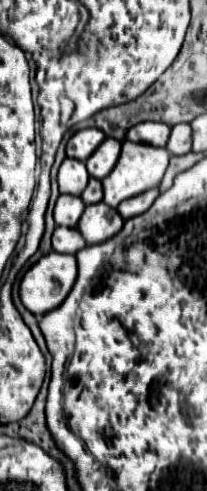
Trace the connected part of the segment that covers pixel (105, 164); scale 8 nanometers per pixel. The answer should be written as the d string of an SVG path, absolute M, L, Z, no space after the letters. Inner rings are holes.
M111 137L105 139L101 147L97 147L97 151L85 161L89 175L95 179L103 179L105 175L109 175L119 159L119 151L121 151L121 141Z

